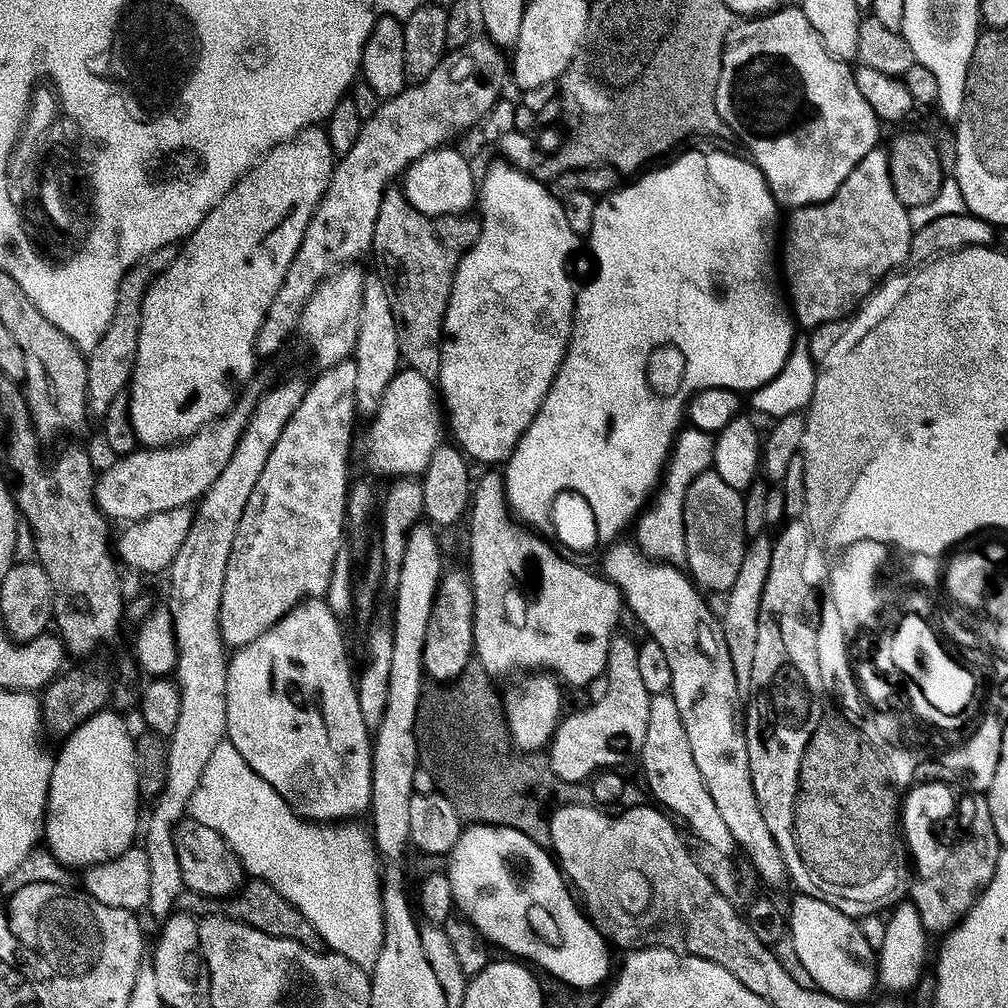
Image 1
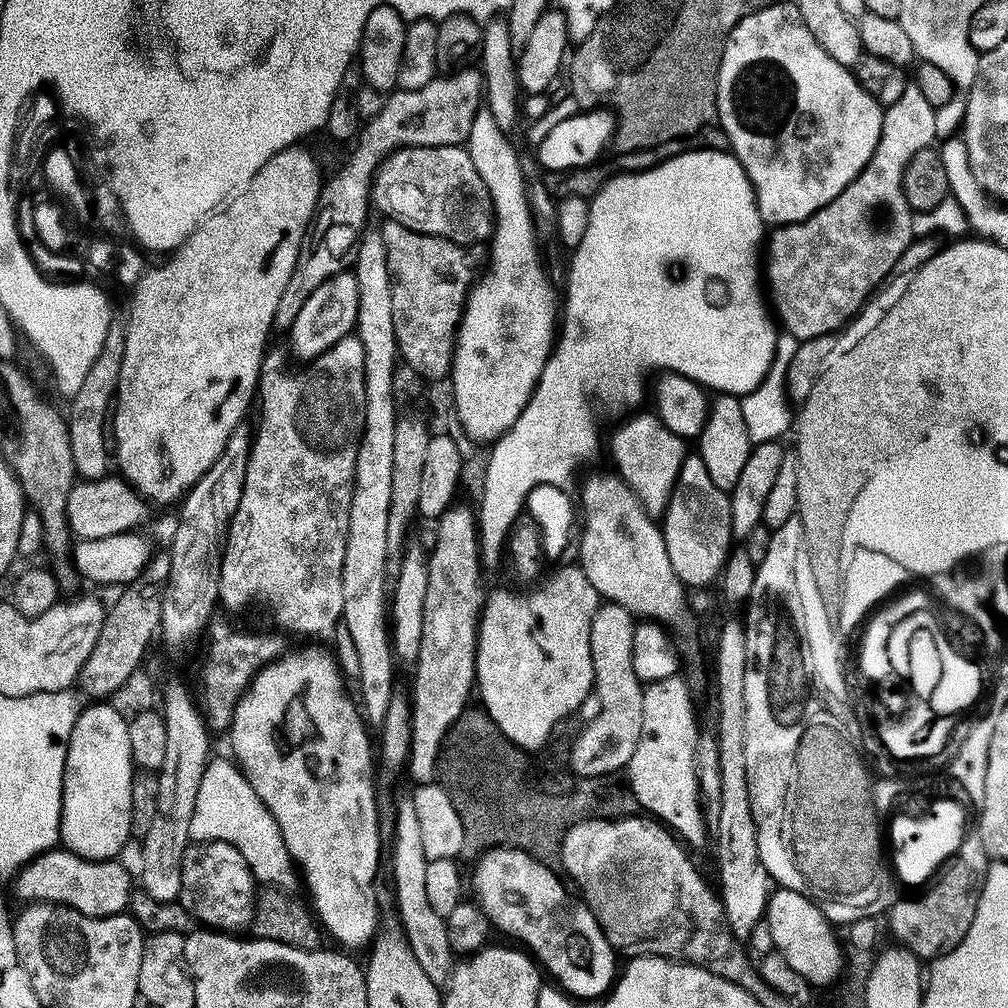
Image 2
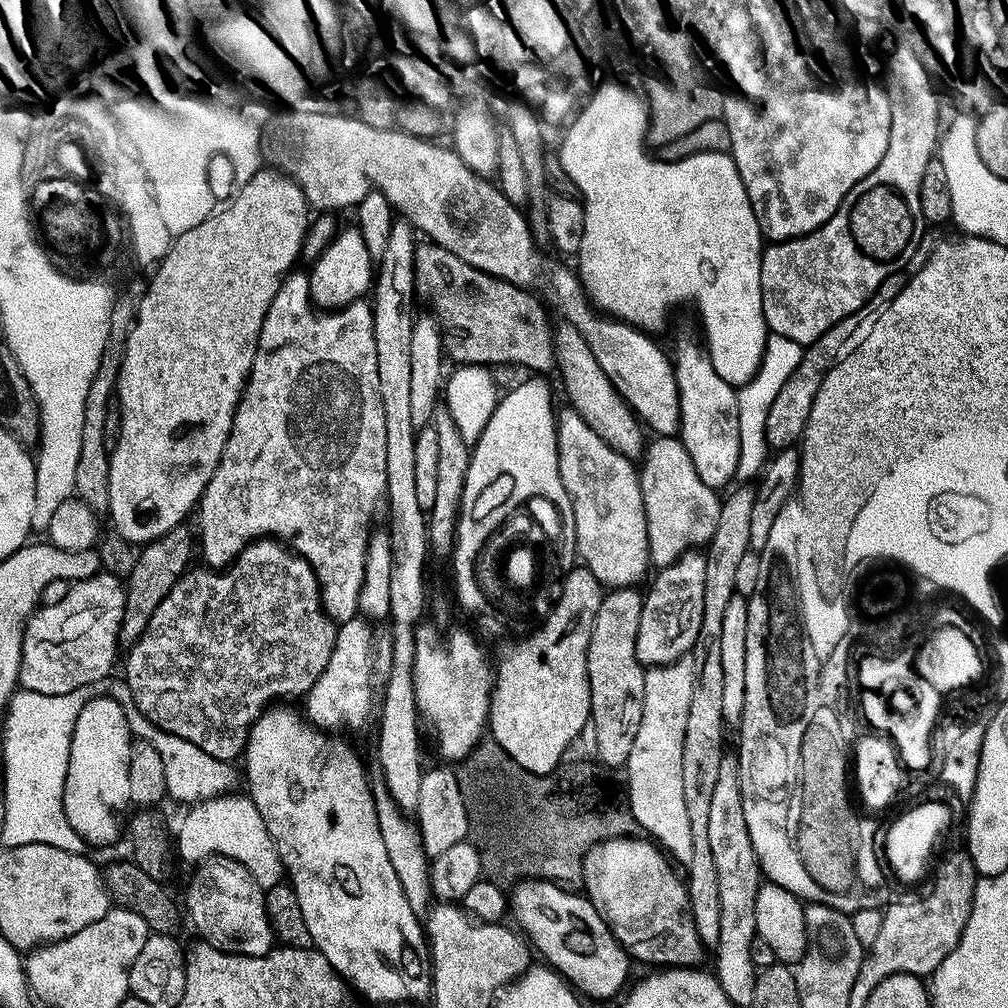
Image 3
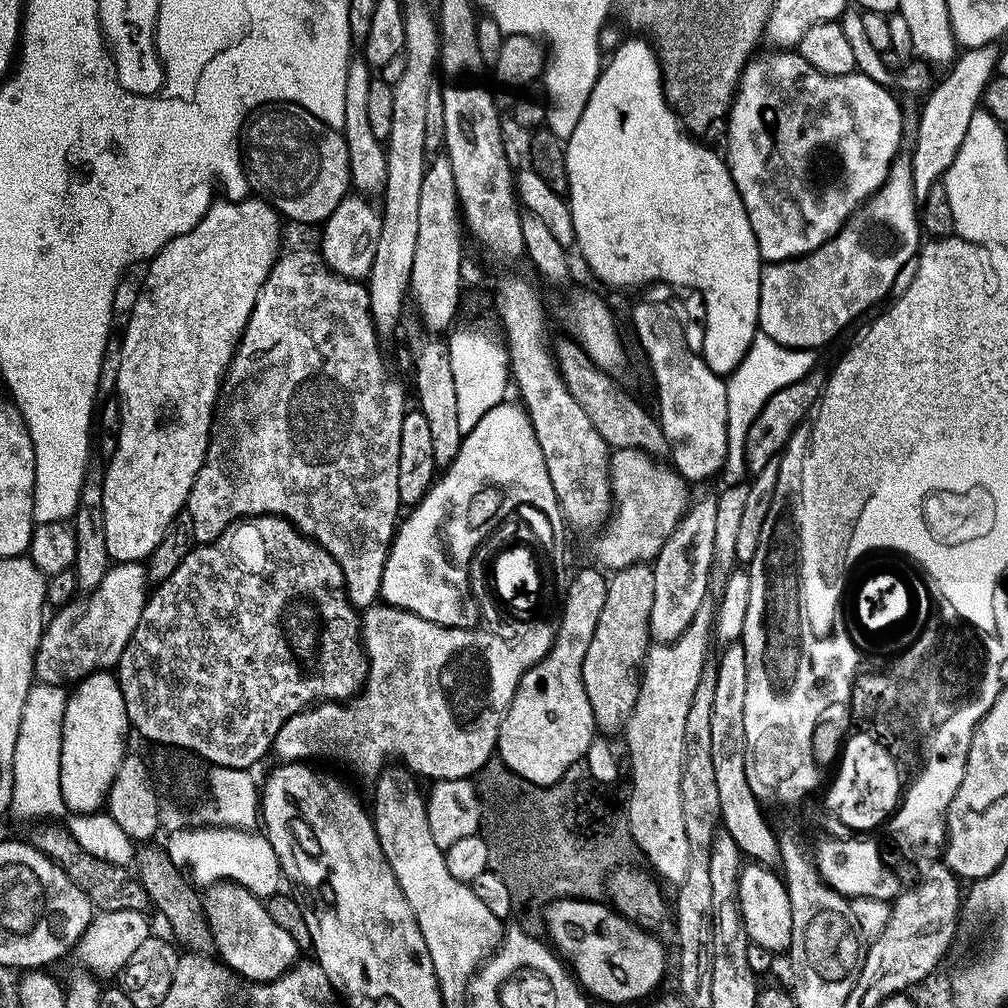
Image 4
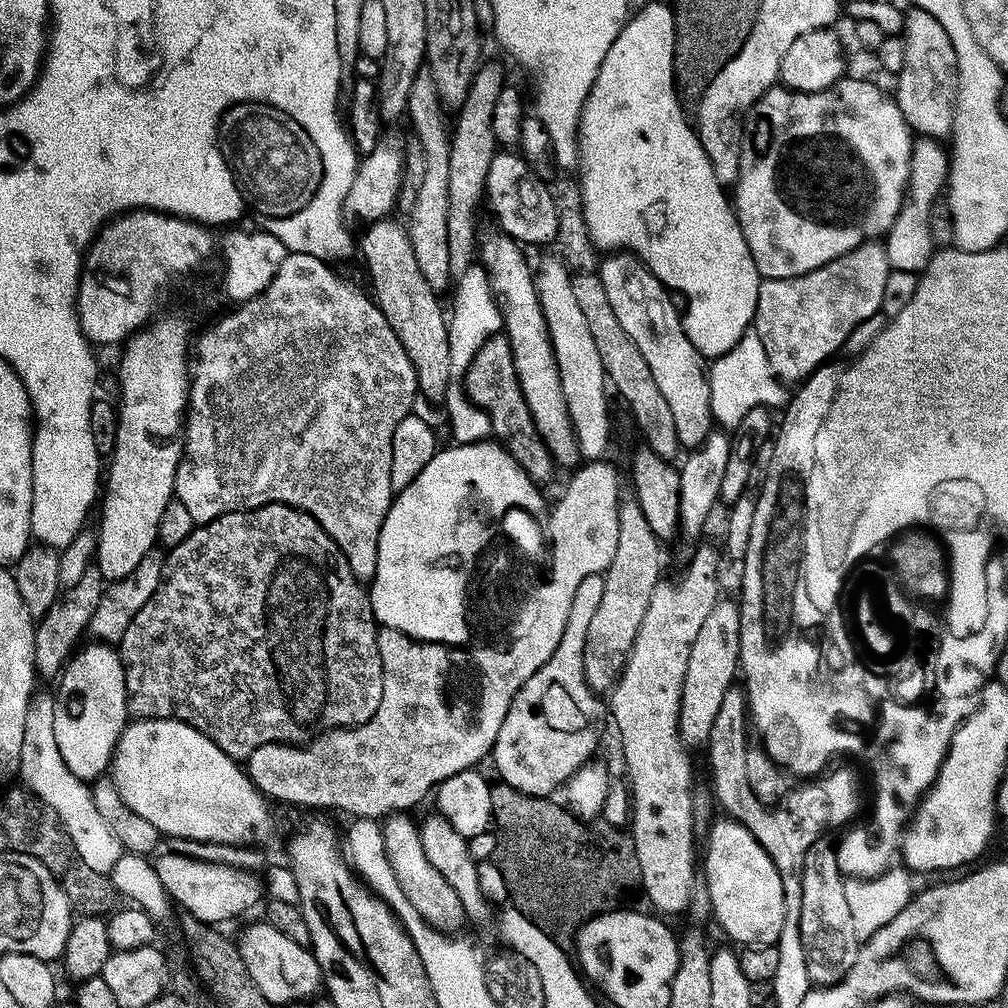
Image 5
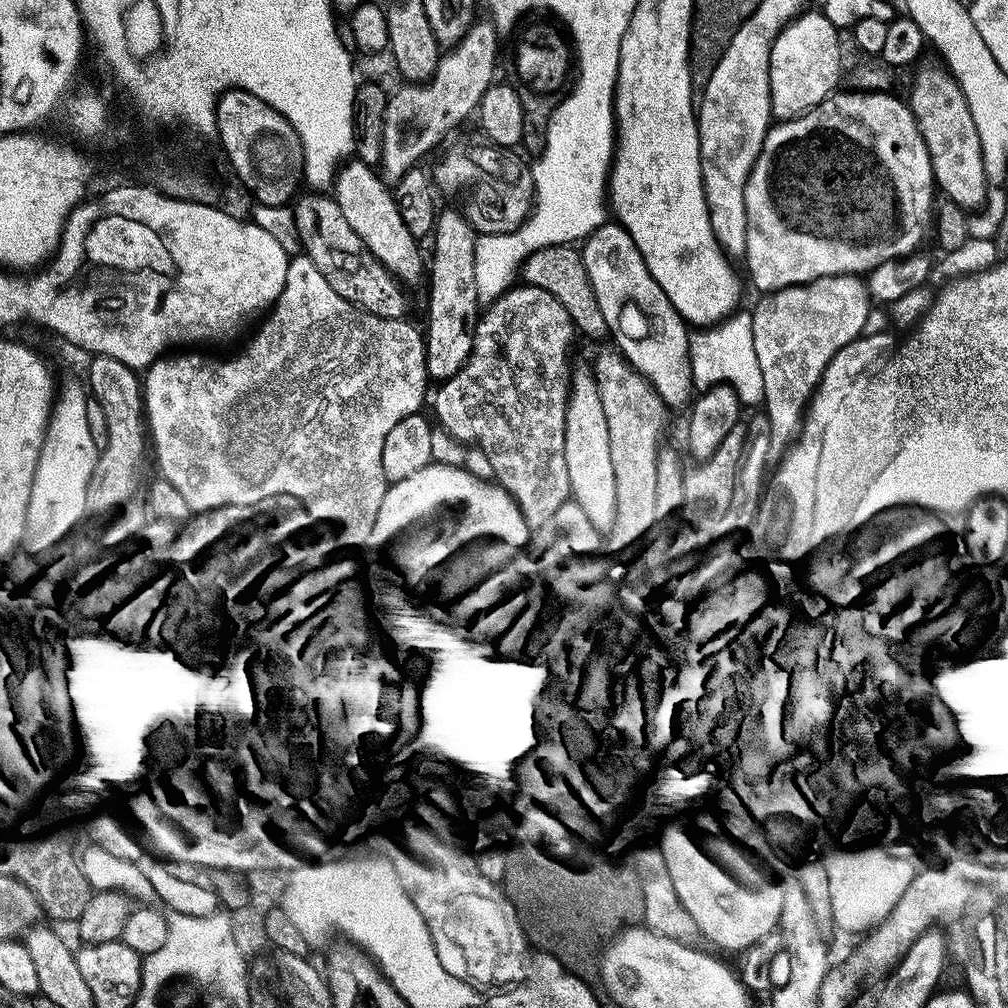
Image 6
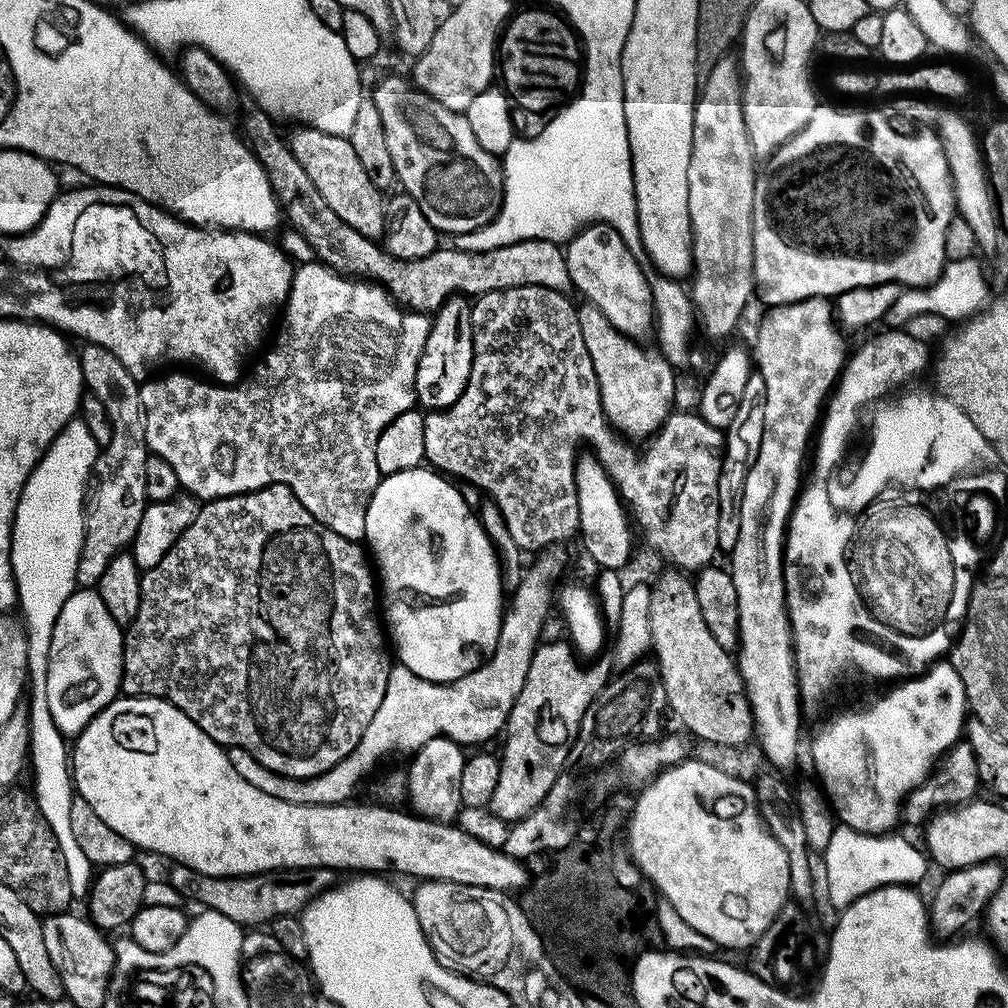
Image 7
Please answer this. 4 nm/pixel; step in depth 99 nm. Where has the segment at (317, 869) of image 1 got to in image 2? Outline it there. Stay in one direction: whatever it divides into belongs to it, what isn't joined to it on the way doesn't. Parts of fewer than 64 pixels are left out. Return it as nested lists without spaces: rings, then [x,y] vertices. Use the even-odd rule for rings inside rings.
[[[216,756],[206,765],[190,822],[191,839],[196,842],[226,841],[243,854],[247,864],[251,866],[253,877],[259,883],[279,886],[288,892],[295,891],[300,880],[285,848],[277,820],[266,809],[239,765],[228,760]]]

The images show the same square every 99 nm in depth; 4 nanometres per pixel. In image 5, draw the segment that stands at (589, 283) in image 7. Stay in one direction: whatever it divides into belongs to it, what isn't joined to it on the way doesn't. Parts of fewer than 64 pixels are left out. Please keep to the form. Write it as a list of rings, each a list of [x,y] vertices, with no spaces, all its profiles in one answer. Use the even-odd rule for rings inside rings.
[[[616,250],[605,256],[608,257],[599,261],[598,275],[605,287],[611,309],[622,329],[638,346],[643,358],[646,358],[646,363],[670,406],[678,444],[688,450],[697,449],[714,428],[705,361],[700,351],[690,342],[681,313],[676,313],[676,308],[668,297],[669,289],[662,283],[661,277],[659,280],[639,255],[627,250]]]

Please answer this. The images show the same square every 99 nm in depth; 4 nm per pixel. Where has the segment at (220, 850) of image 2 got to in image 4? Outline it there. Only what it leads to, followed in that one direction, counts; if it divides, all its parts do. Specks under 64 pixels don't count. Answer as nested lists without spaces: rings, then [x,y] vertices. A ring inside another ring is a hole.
[[[220,880],[203,889],[202,899],[204,917],[210,926],[215,955],[235,975],[237,972],[238,975],[252,980],[248,982],[258,982],[254,980],[276,982],[297,963],[302,950],[295,944],[293,938],[270,918],[265,901],[261,897],[234,881]]]

